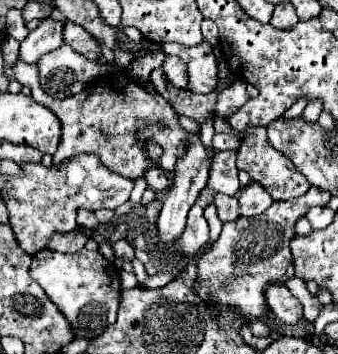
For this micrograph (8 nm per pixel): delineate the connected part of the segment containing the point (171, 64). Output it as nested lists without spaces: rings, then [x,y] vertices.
[[[167,56],[163,62],[163,72],[167,74],[167,78],[181,90],[189,90],[187,84],[187,72],[185,72],[185,62],[181,62],[175,56]]]

